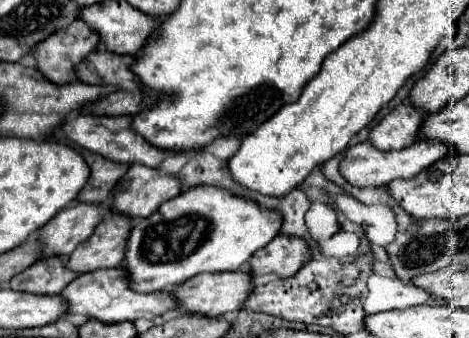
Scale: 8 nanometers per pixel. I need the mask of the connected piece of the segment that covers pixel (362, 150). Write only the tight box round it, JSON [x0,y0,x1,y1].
[339,139,451,187]

